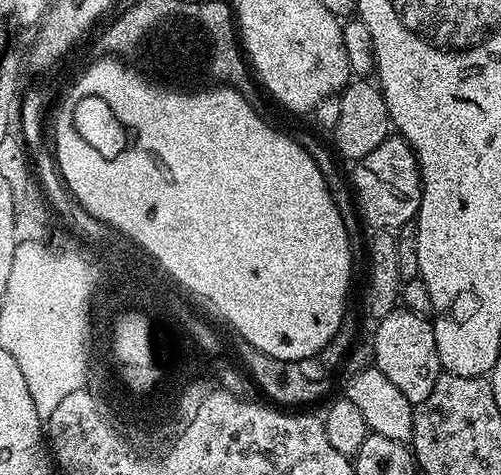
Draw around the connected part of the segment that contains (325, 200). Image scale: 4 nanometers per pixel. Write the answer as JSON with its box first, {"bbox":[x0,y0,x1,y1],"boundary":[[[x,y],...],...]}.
{"bbox":[52,61,352,364],"boundary":[[[92,61],[90,71],[87,72],[86,78],[82,78],[78,82],[78,86],[74,86],[66,94],[66,99],[62,102],[62,107],[58,110],[58,115],[53,115],[54,120],[54,138],[52,136],[52,158],[53,161],[58,161],[58,170],[62,173],[62,178],[66,181],[66,186],[70,189],[70,194],[87,210],[87,215],[90,218],[98,218],[99,221],[105,223],[111,231],[117,232],[119,235],[131,238],[135,242],[135,247],[141,248],[162,270],[183,291],[191,290],[194,294],[199,294],[202,298],[207,298],[232,325],[238,329],[238,334],[243,339],[241,340],[247,346],[255,346],[260,352],[264,352],[268,358],[279,358],[286,360],[288,363],[297,364],[298,361],[307,360],[314,354],[327,346],[332,340],[332,336],[336,336],[337,330],[340,328],[342,319],[347,317],[348,310],[346,310],[346,297],[350,294],[350,251],[352,245],[348,238],[348,232],[345,231],[344,222],[341,219],[340,212],[337,211],[336,204],[333,202],[333,197],[330,195],[329,188],[326,187],[325,178],[321,174],[320,168],[317,167],[316,160],[301,146],[298,140],[289,138],[286,134],[281,134],[274,126],[269,126],[260,115],[254,111],[254,102],[246,98],[240,91],[235,90],[233,86],[225,84],[214,84],[211,90],[199,90],[198,88],[178,88],[172,90],[169,85],[161,88],[161,90],[154,90],[153,88],[146,87],[146,82],[142,82],[138,78],[138,74],[130,74],[124,72],[124,67],[117,66],[116,64],[102,64],[99,61]]]}

